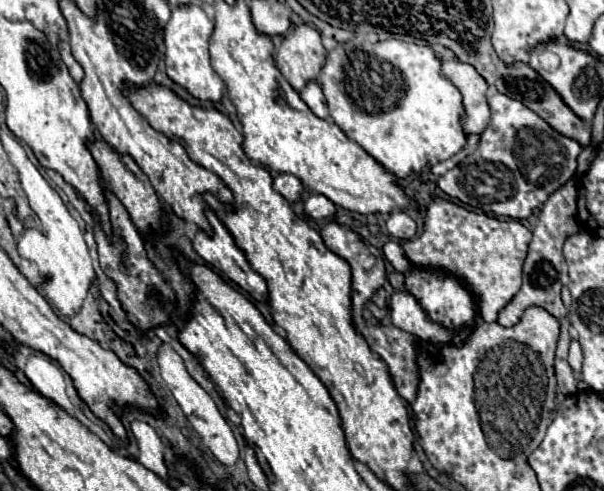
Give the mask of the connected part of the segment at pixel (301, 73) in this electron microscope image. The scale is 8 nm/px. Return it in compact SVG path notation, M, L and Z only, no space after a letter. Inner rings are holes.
M302 23L294 27L292 35L288 33L284 37L276 53L276 65L292 87L300 91L308 79L316 79L320 73L320 63L324 63L324 55L326 49L322 47L320 33Z

